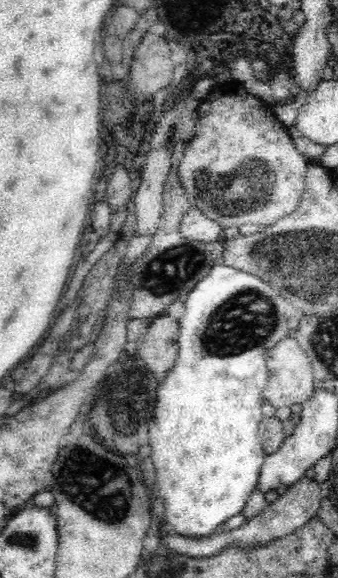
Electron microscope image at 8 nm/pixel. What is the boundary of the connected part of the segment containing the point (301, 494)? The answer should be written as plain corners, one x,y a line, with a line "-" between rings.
302,477
300,481
292,483
282,497
278,495
278,499
274,499
270,505
266,505
266,509
258,517
252,517
246,525
242,525
230,533
218,533
218,535
204,537
204,539
170,535
170,537
162,537
160,543
164,543
168,549
172,549
172,553
180,553
186,557
196,557
196,559
206,559
206,557
214,557
216,553
220,553
222,549
226,549
232,543
252,547
252,545
264,545
268,541
274,541
274,539
284,537
288,533
294,533
298,527
306,525
312,517
318,515
320,505
322,505
322,485
318,481

